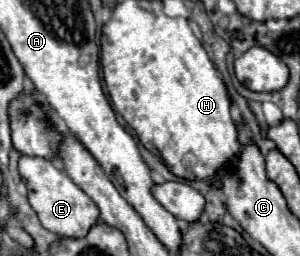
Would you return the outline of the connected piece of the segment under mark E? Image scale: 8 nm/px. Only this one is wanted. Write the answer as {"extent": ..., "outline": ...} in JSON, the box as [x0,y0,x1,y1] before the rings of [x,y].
{"extent":[18,156,100,238],"outline":[[[20,156],[18,170],[20,170],[22,180],[28,186],[30,204],[36,210],[36,214],[38,214],[38,218],[46,230],[50,230],[58,236],[82,238],[88,234],[90,226],[96,224],[98,214],[100,214],[96,204],[52,160]]]}

